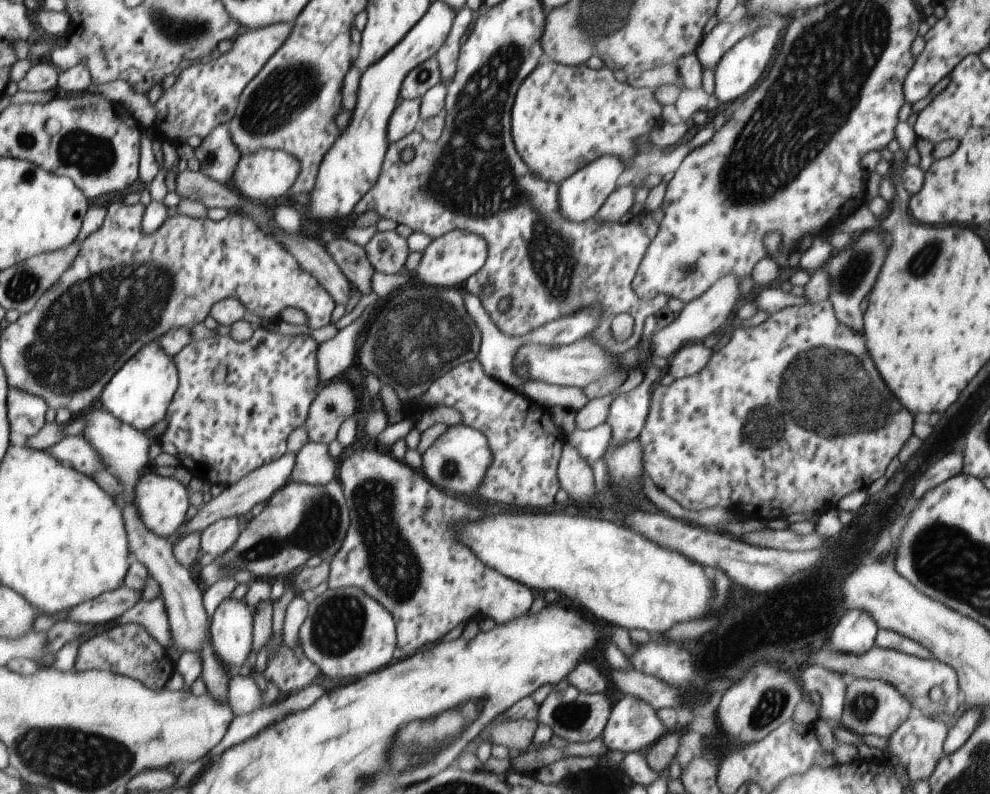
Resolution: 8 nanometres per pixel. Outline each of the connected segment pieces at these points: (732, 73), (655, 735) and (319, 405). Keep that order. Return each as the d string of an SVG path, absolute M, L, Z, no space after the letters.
M769 25L759 27L756 31L749 34L749 36L745 36L743 40L739 40L737 44L731 46L721 57L721 60L715 64L715 68L713 69L713 92L719 104L731 102L731 100L743 96L757 82L757 78L761 76L765 64L771 58L771 52L775 48L779 31L776 27Z
M625 695L611 711L601 742L611 750L639 752L661 740L665 736L663 728L665 725L661 726L661 720L651 705L635 696Z
M333 380L322 387L311 406L305 430L311 441L330 445L345 420L352 418L358 402L347 382Z

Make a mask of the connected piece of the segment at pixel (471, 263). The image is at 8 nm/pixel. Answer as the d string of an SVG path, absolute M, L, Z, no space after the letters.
M457 229L431 239L423 250L421 260L415 269L415 276L421 284L435 288L454 288L474 275L488 258L488 242L473 232Z

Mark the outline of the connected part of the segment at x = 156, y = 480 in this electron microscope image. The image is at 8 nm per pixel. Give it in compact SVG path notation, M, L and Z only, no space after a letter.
M152 468L144 472L135 486L135 506L149 530L157 536L177 535L179 528L190 518L189 492L187 488L173 477L163 477L155 474Z

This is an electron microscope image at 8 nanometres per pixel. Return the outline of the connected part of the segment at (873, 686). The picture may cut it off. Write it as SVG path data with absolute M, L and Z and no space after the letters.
M855 678L845 688L841 718L837 725L859 736L875 734L875 736L887 738L905 723L905 718L909 716L909 710L913 710L910 701L894 685L887 684L887 681L882 680Z

